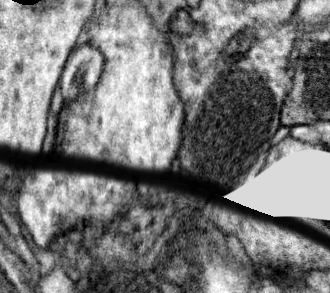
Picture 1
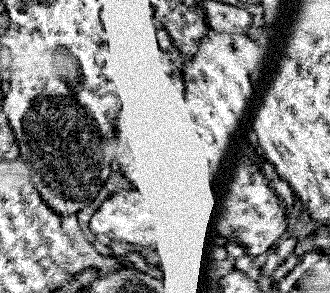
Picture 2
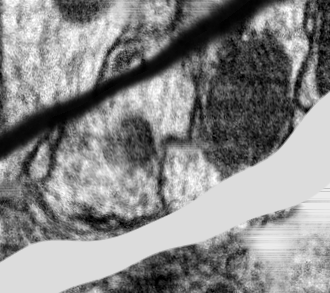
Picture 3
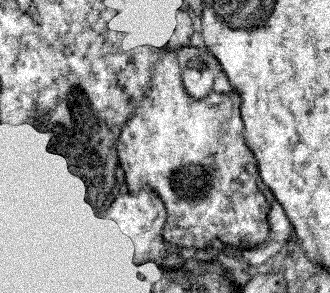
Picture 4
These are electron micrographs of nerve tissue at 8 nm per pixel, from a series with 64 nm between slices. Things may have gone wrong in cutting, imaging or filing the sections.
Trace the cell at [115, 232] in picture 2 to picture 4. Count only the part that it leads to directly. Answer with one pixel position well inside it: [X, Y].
[132, 229]

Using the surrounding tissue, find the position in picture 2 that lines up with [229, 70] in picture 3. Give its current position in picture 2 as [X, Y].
[83, 131]

